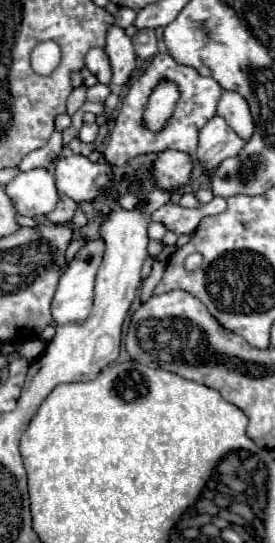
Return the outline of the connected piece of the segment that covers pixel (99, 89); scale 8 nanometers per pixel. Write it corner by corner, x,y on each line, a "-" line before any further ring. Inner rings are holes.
94,84
92,88
86,90
86,98
90,102
104,102
110,94
110,86
104,86
104,84

